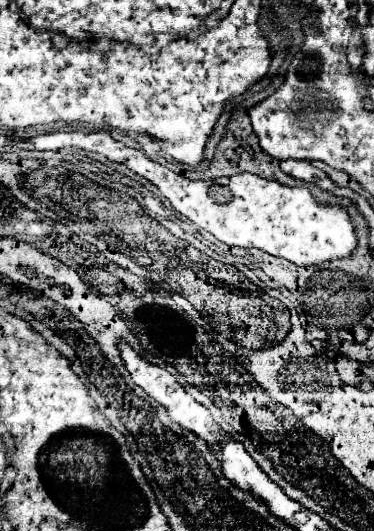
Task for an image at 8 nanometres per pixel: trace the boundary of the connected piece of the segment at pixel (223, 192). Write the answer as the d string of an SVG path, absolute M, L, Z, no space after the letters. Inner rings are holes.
M106 131L91 133L48 133L30 140L18 141L19 148L38 151L54 151L63 147L76 147L89 153L104 153L114 163L124 163L134 173L146 177L164 197L172 203L174 211L186 215L194 225L210 231L226 245L238 247L256 247L270 255L284 257L298 265L312 265L332 259L342 259L352 255L356 247L354 225L344 207L320 205L308 189L284 187L278 181L268 181L252 173L236 173L232 177L218 177L206 181L194 181L180 173L170 171L168 167L148 159L142 151L116 143ZM100 147L100 149L98 149Z

